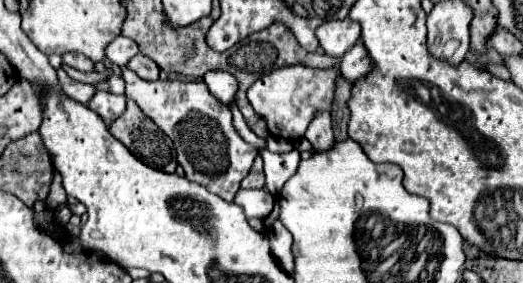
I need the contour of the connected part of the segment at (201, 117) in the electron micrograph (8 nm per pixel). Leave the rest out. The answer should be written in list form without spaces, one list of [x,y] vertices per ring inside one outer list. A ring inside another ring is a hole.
[[[123,69],[121,77],[127,83],[125,95],[135,99],[141,111],[171,137],[185,177],[203,185],[221,199],[233,201],[241,179],[247,177],[253,167],[257,149],[239,137],[231,121],[231,111],[213,99],[203,81],[145,81],[129,69]]]

